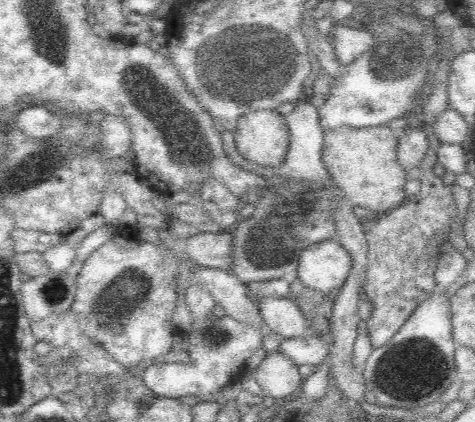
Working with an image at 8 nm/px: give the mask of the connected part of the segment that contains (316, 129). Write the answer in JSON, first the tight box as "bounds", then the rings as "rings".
{"bounds":[260,98,328,182],"rings":[[[310,98],[304,102],[300,100],[292,114],[286,116],[286,126],[290,132],[290,150],[286,154],[286,162],[274,170],[260,170],[266,178],[282,178],[282,180],[296,180],[296,182],[326,182],[328,170],[324,166],[324,130],[318,120],[318,108],[312,106]]]}

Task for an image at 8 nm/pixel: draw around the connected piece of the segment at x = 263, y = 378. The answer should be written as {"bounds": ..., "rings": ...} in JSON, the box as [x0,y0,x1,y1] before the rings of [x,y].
{"bounds":[254,352,302,404],"rings":[[[270,352],[266,358],[260,362],[258,370],[254,370],[254,376],[258,380],[258,386],[264,390],[266,398],[274,398],[276,404],[280,400],[290,400],[298,396],[302,390],[302,376],[300,376],[300,366],[292,362],[286,354]]]}

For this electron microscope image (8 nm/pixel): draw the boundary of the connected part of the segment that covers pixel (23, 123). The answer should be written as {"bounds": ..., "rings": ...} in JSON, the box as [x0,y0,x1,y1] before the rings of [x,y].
{"bounds":[14,104,60,140],"rings":[[[34,104],[24,108],[18,116],[14,116],[14,128],[24,132],[26,138],[42,140],[58,134],[60,130],[60,114],[54,112],[46,104]]]}

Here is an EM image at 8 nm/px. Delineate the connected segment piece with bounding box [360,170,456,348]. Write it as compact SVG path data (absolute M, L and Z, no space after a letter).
M434 170L418 176L422 190L416 196L408 196L406 202L386 214L366 214L362 220L364 236L368 244L368 264L364 276L364 300L372 302L372 316L366 320L372 346L386 346L398 330L406 324L412 312L434 292L440 292L436 284L436 242L446 236L446 228L456 218L456 202L450 186L444 186L442 178Z

